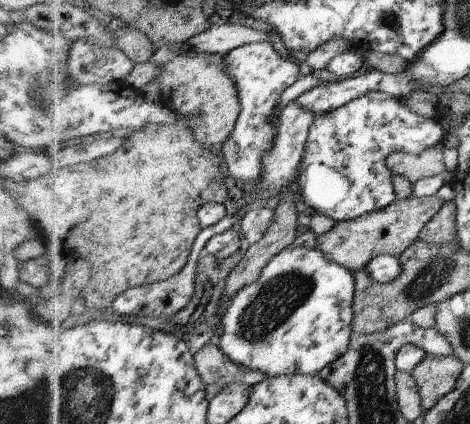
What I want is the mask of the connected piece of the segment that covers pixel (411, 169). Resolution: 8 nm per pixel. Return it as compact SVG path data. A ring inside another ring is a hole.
M438 144L431 151L420 156L410 153L394 152L388 157L388 168L394 176L403 176L412 185L422 179L442 176L447 172L443 162L445 146Z

